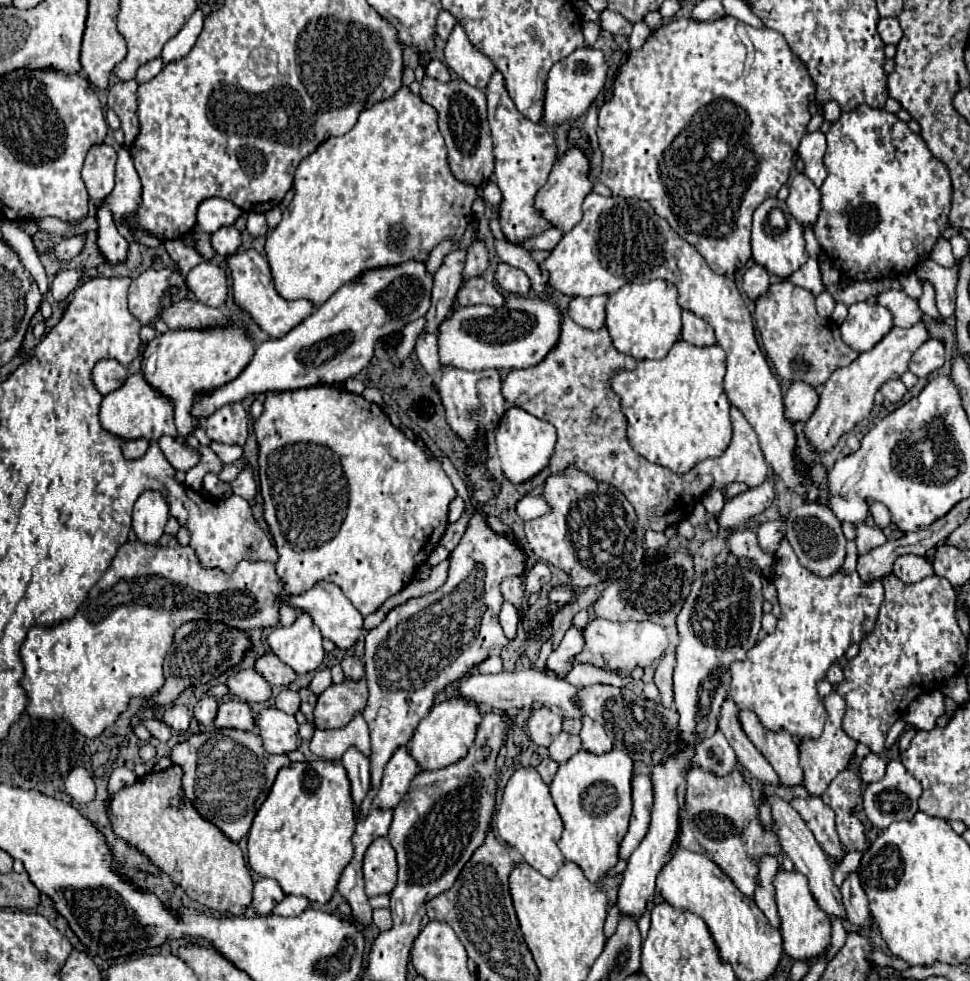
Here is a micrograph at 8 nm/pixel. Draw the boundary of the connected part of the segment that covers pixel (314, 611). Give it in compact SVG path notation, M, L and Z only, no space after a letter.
M319 582L309 592L301 594L301 596L289 596L287 600L291 606L295 606L299 610L307 610L309 616L313 618L313 622L319 626L323 638L329 638L339 650L353 650L355 644L361 640L363 616L355 610L355 606L339 590L339 586L329 584L329 582Z

